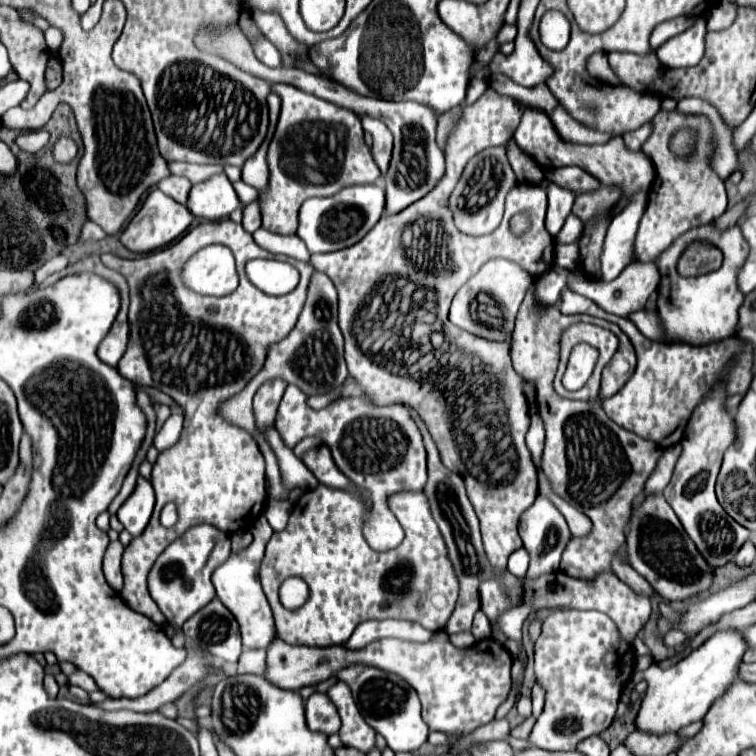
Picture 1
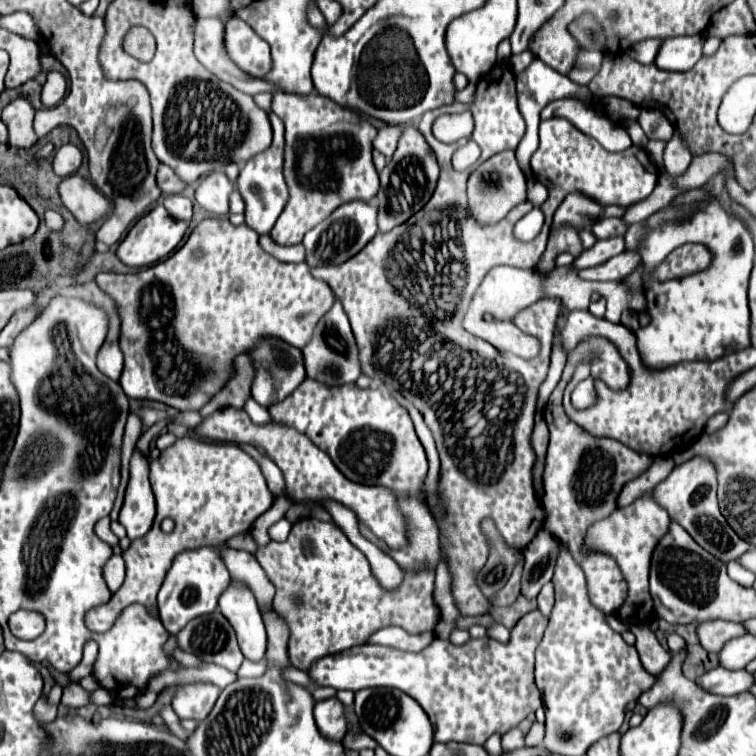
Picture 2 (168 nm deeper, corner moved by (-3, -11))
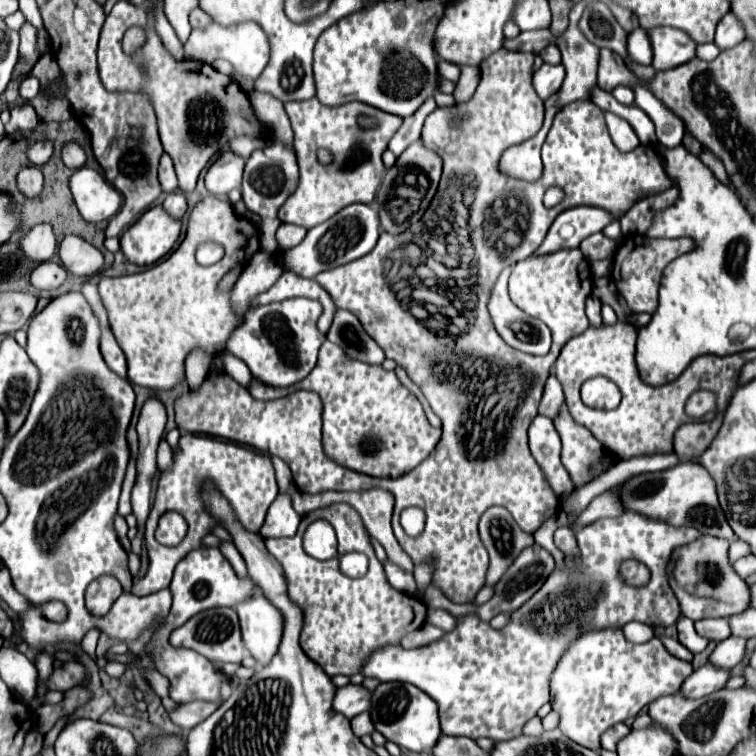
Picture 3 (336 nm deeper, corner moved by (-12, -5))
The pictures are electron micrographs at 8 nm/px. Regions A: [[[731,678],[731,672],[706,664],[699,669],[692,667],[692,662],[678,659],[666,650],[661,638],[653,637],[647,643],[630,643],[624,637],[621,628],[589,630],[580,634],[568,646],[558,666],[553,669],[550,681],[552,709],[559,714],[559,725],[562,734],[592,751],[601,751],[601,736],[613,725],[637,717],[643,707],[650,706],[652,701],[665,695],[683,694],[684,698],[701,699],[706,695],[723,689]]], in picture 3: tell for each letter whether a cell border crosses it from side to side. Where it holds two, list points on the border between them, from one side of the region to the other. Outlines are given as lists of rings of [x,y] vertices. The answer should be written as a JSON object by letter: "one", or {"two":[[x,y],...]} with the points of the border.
{"A":{"two":[[695,669],[680,685],[678,691]]}}

